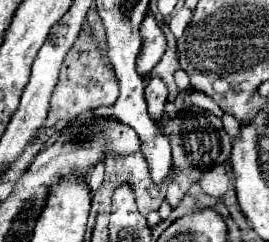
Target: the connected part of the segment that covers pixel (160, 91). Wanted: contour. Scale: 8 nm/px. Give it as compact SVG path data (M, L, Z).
M154 78L146 84L146 102L148 102L148 114L154 122L162 120L164 114L164 104L166 104L168 90L160 78Z

